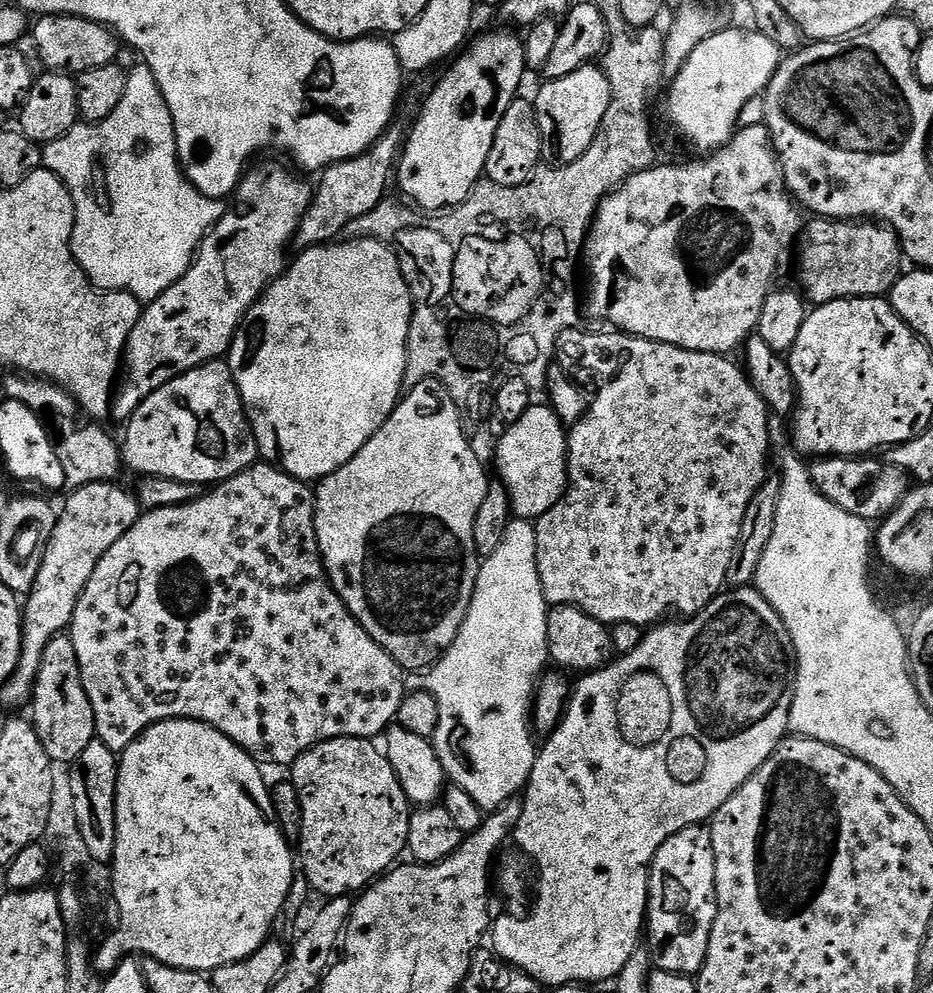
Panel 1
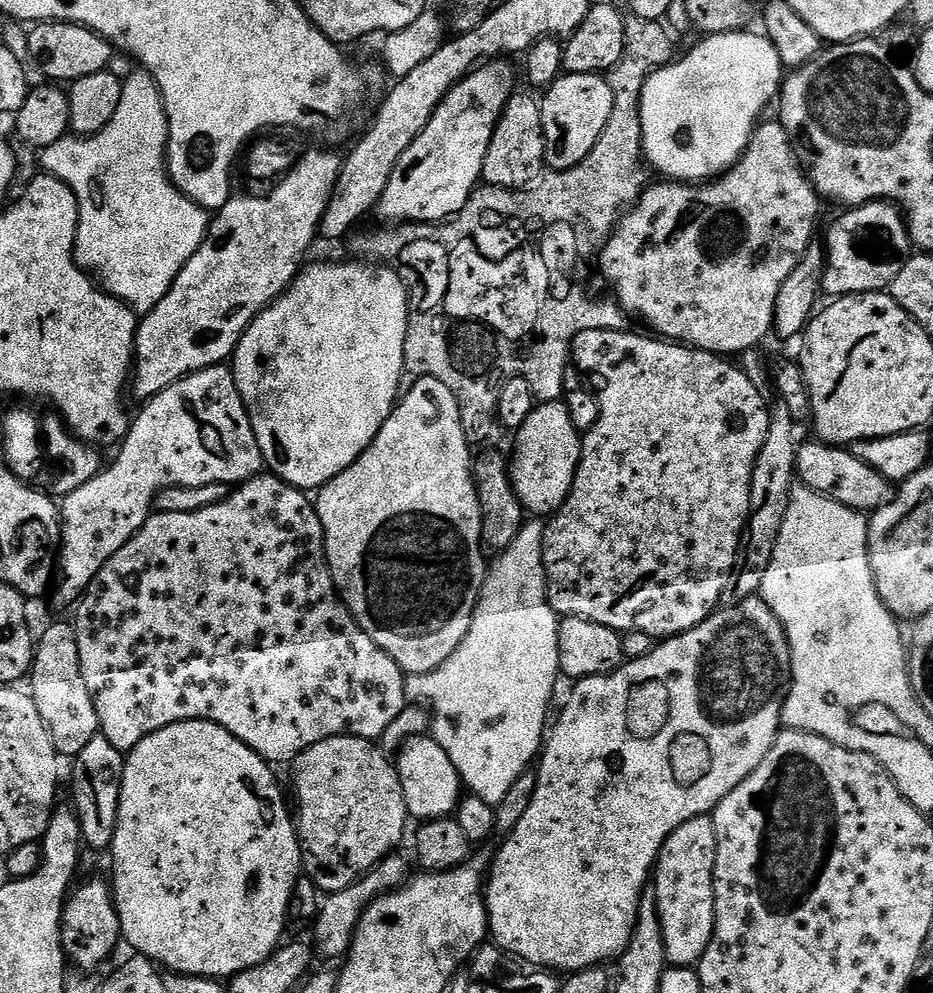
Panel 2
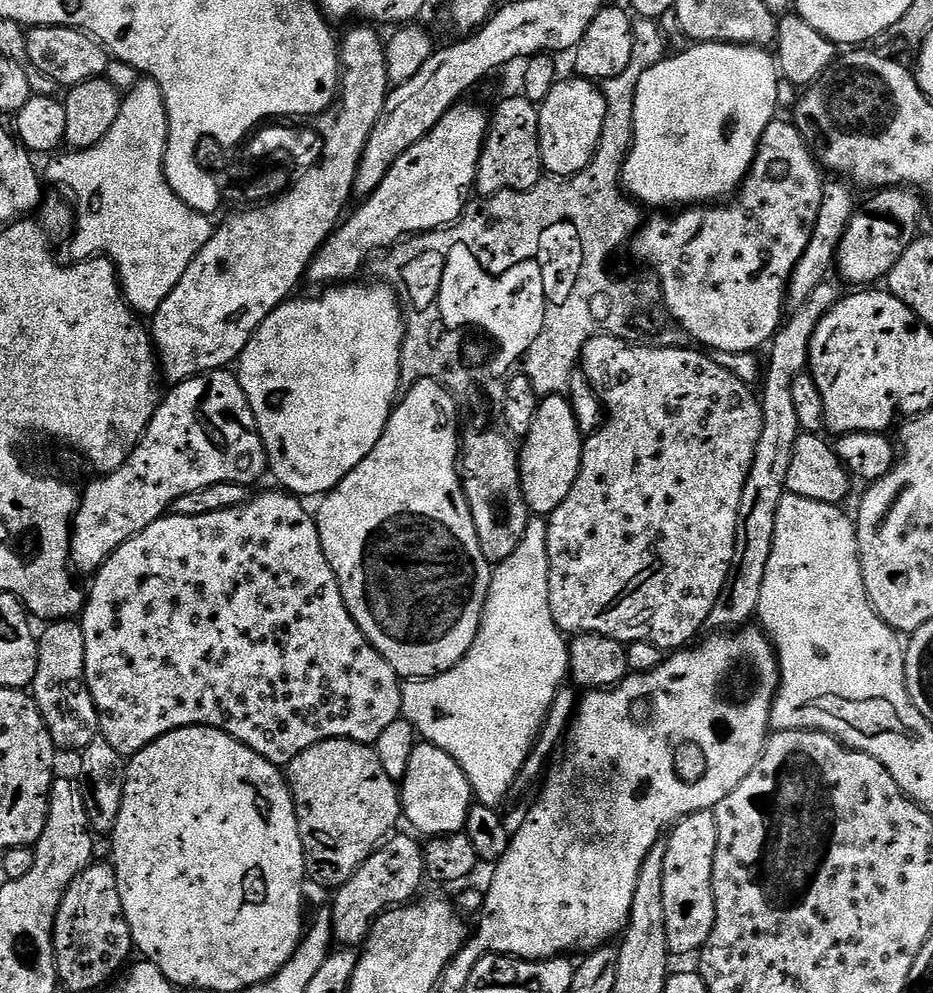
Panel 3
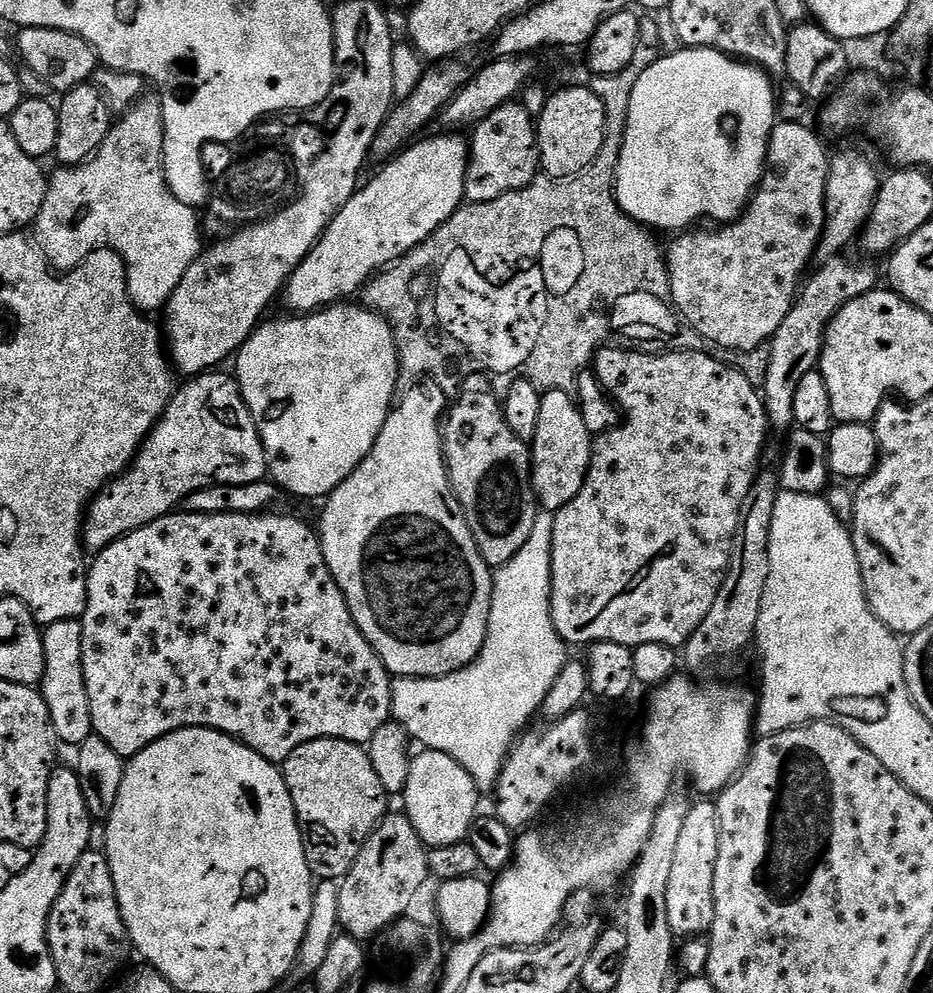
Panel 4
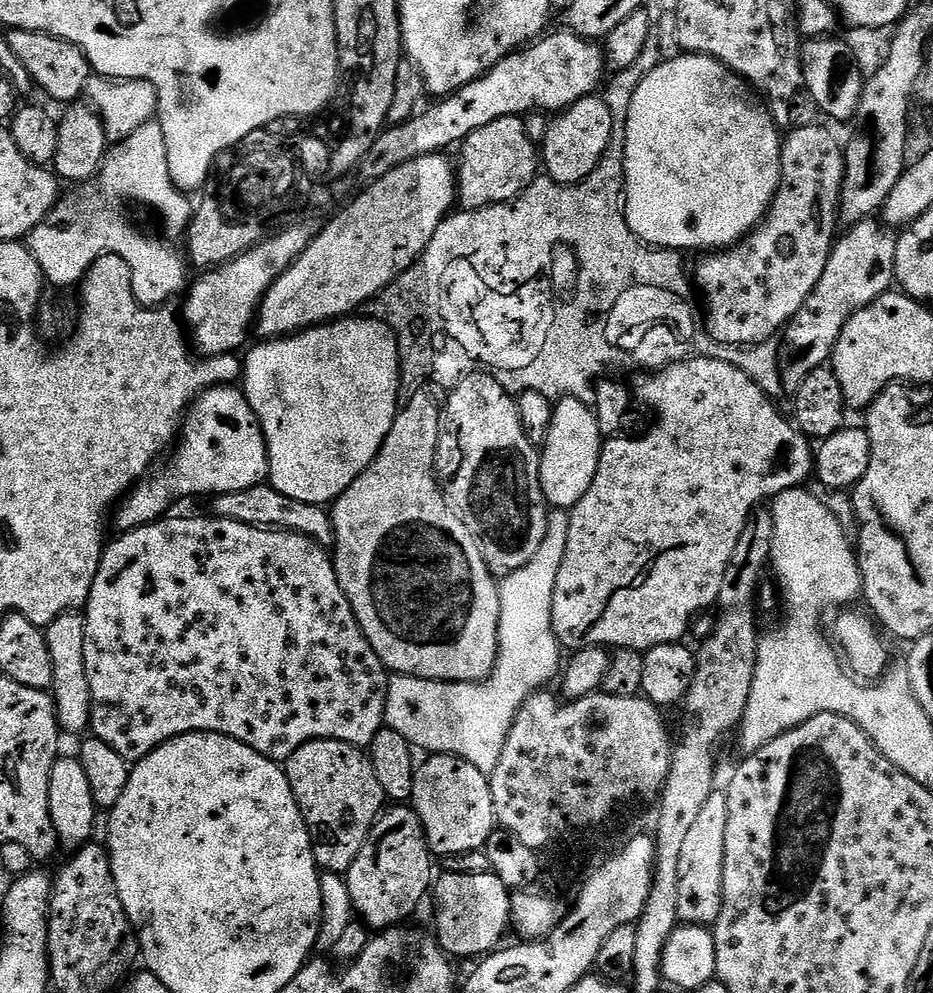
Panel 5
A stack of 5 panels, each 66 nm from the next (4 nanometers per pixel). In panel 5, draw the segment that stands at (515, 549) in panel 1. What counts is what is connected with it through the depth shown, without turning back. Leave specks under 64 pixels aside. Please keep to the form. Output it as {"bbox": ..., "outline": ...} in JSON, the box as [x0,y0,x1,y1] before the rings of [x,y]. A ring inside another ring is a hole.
{"bbox":[384,510,568,774],"outline":[[[564,510],[549,511],[546,532],[542,538],[542,544],[538,546],[538,552],[534,554],[534,558],[530,558],[530,562],[526,562],[526,566],[514,570],[509,576],[503,577],[503,579],[499,581],[500,613],[498,614],[496,660],[492,667],[492,672],[489,673],[487,678],[471,684],[452,684],[448,680],[423,680],[417,676],[401,676],[399,674],[393,675],[391,679],[389,679],[388,693],[386,694],[386,710],[384,711],[385,725],[393,728],[398,734],[402,734],[402,738],[406,738],[413,749],[420,750],[420,748],[425,748],[425,753],[428,754],[457,756],[466,762],[470,762],[470,766],[478,766],[478,770],[482,770],[485,774],[490,774],[494,770],[494,766],[498,766],[498,758],[502,758],[502,746],[506,746],[506,738],[510,734],[510,726],[514,722],[518,710],[535,692],[539,692],[545,686],[548,686],[548,683],[550,683],[552,679],[555,681],[562,668],[562,658],[560,660],[562,649],[552,629],[552,599],[554,598],[554,582],[558,582],[558,566],[562,566],[562,554],[566,552],[567,533],[568,512]]]}

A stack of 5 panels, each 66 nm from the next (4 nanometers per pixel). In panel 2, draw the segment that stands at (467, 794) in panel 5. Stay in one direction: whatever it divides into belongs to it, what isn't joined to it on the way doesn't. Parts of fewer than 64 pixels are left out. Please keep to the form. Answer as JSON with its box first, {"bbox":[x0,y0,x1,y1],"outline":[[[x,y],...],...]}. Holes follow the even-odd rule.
{"bbox":[395,735,462,822],"outline":[[[431,735],[410,738],[395,753],[396,773],[402,782],[402,794],[406,798],[409,817],[416,822],[438,820],[451,817],[462,795],[462,785],[458,770],[450,762],[446,750]]]}

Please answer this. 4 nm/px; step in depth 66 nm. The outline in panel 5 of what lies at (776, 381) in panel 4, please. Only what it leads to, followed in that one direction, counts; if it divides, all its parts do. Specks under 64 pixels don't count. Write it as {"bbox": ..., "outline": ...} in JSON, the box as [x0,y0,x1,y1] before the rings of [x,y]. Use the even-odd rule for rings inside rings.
{"bbox":[778,219,896,394],"outline":[[[875,219],[863,220],[860,224],[851,225],[845,232],[848,233],[845,236],[843,233],[832,245],[832,253],[826,262],[826,270],[822,278],[818,278],[818,286],[810,290],[810,298],[802,302],[802,310],[798,310],[798,314],[794,314],[794,318],[789,320],[783,329],[784,341],[779,341],[778,351],[780,353],[780,386],[785,393],[795,394],[802,386],[802,382],[806,382],[806,378],[810,378],[814,370],[825,367],[831,361],[832,351],[846,322],[850,322],[850,318],[858,314],[858,310],[870,306],[870,302],[874,302],[879,296],[889,291],[896,279],[894,270],[896,236],[883,223]]]}

